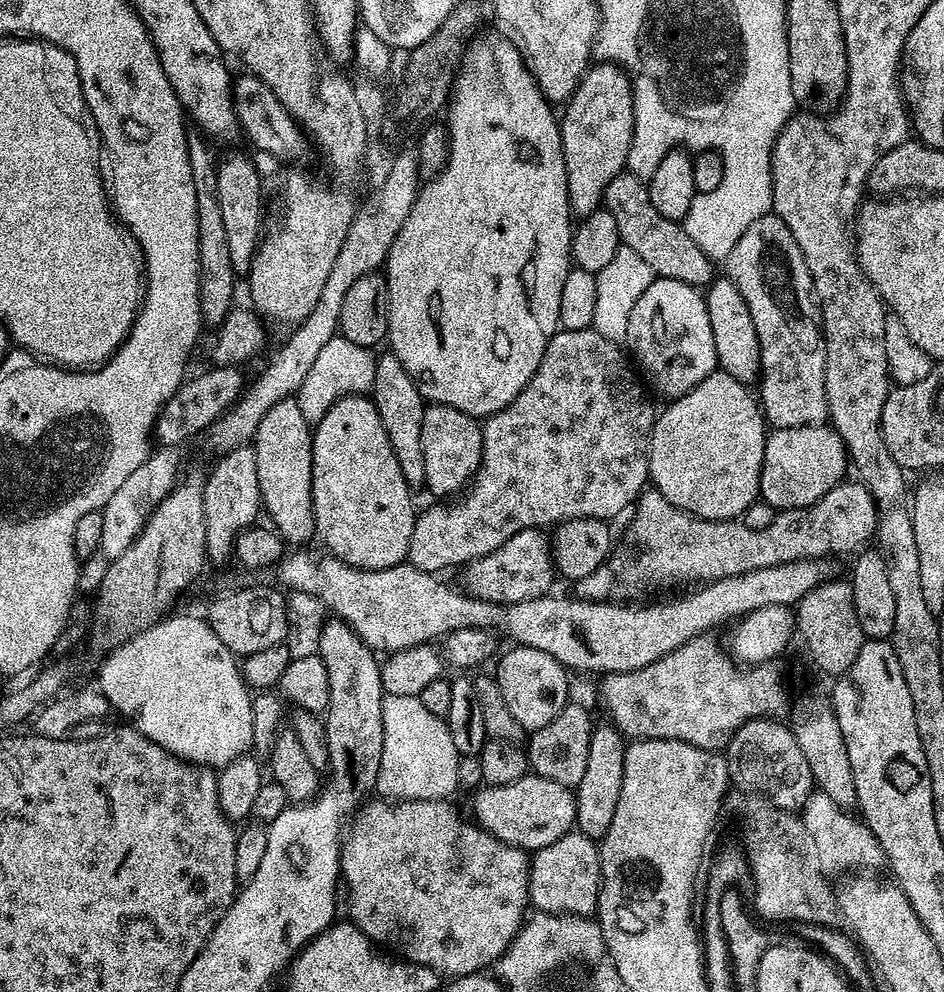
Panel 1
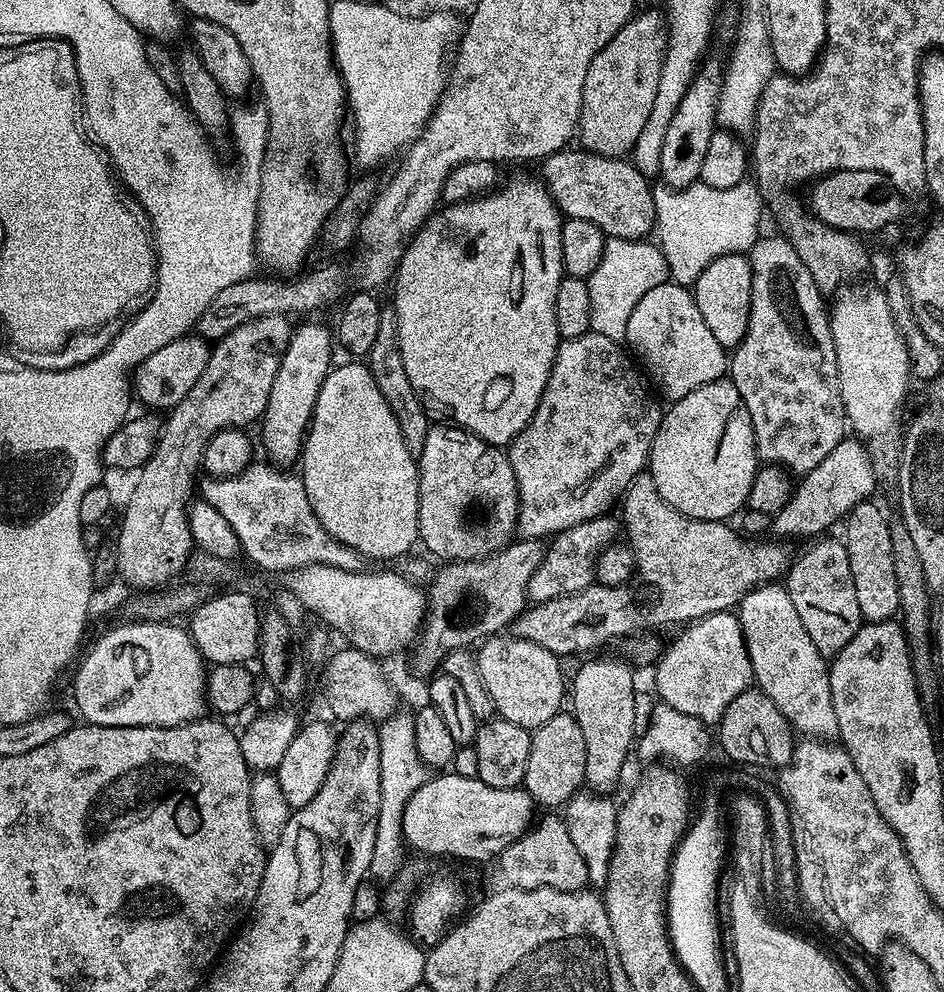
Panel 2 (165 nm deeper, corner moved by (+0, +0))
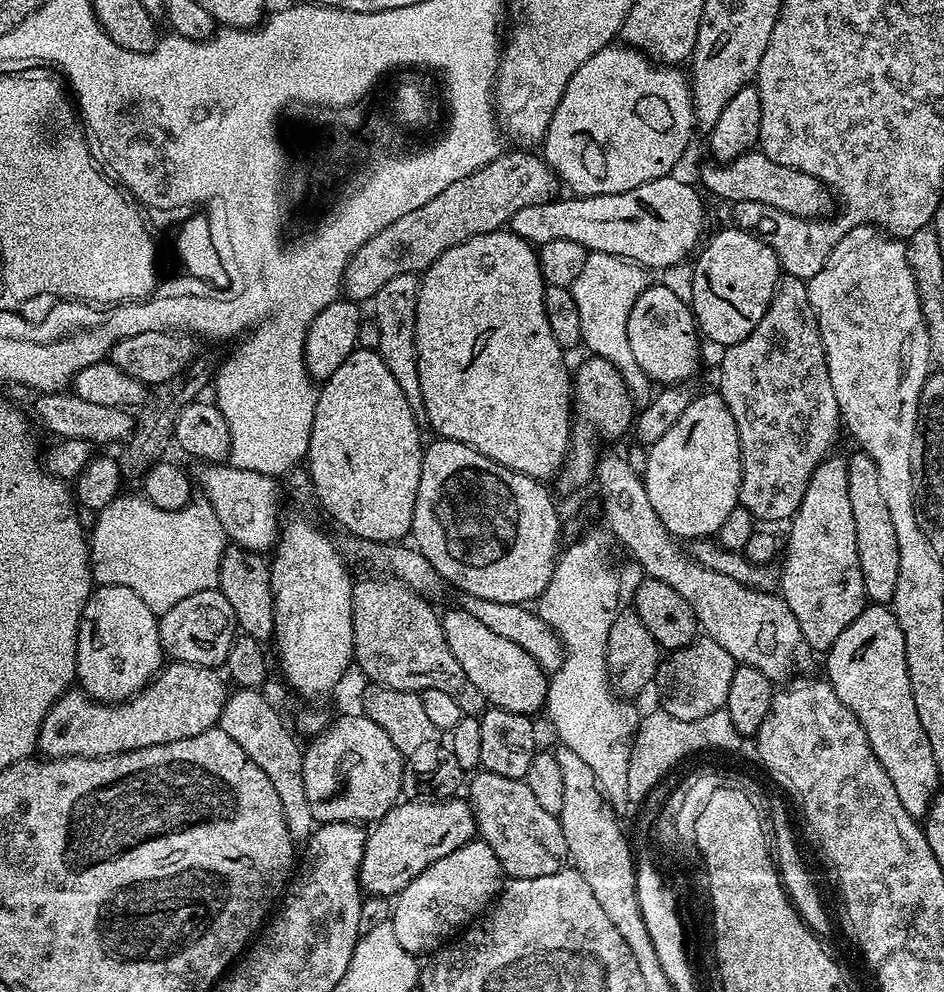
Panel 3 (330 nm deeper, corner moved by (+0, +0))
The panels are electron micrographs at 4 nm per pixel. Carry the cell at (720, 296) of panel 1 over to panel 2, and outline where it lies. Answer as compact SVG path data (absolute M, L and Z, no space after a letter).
M731 252L716 256L696 279L694 295L698 310L702 310L702 319L706 321L706 326L710 326L710 334L718 338L724 349L735 350L748 329L752 305L752 267L747 255Z

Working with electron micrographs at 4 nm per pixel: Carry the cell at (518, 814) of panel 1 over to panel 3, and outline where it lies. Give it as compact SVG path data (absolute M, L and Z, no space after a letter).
M408 798L397 803L381 820L375 821L374 827L368 832L366 850L360 867L360 886L365 893L372 896L399 896L402 889L410 886L422 870L426 870L438 858L446 858L446 854L459 852L462 846L473 843L477 835L476 814L472 811L472 805L464 798L449 798L437 800L435 798Z

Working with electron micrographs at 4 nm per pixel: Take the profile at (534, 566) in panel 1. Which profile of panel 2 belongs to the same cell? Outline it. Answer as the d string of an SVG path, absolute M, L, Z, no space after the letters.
M612 514L596 516L592 520L575 524L573 528L567 528L564 532L556 533L529 580L527 599L532 604L541 604L559 596L581 592L583 588L591 586L596 575L596 559L609 544L617 543L619 536L616 535L619 532L621 535L622 532L621 521L617 517L615 520L614 517Z

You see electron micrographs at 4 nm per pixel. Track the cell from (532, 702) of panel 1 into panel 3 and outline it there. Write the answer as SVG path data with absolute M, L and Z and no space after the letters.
M460 606L450 609L448 613L444 612L442 619L446 642L454 658L491 707L510 710L523 716L536 714L536 711L544 708L549 673L540 668L538 662L534 662L534 658L526 654L522 646L518 646L518 642L510 642L510 638L502 638L502 634L494 634L494 630L482 626L474 614L464 611Z

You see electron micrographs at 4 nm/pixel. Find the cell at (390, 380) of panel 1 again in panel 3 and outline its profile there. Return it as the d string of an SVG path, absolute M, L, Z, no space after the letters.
M417 273L398 274L398 278L390 278L382 290L374 297L376 316L374 323L378 326L378 351L386 362L390 374L394 374L394 382L398 382L402 394L406 394L406 402L410 402L410 410L417 424L427 425L426 402L422 402L422 382L418 382L418 362L416 361L416 307L418 306L418 290L421 277Z

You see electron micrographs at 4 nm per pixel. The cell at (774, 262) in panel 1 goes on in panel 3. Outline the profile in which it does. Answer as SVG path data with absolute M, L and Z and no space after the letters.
M793 276L781 279L780 284L776 287L774 298L762 318L762 322L758 322L758 326L754 326L754 330L745 340L737 344L727 345L723 352L724 357L720 360L720 388L718 387L718 394L726 402L730 414L734 414L734 422L738 426L738 438L740 439L739 507L750 510L753 521L756 522L760 522L760 520L791 521L792 517L800 509L800 503L806 494L806 486L810 482L814 470L819 464L823 464L829 453L833 451L832 443L835 442L836 435L842 432L838 398L834 398L834 386L830 386L830 374L828 373L828 363L826 362L826 354L824 353L822 338L820 337L818 318L814 314L814 306L810 306L807 283Z

